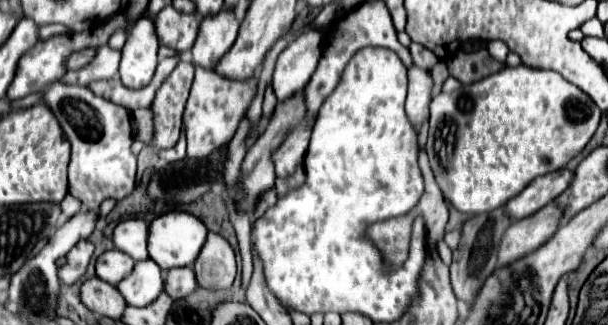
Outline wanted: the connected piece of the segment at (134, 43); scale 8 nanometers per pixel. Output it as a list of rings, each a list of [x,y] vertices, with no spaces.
[[[141,17],[123,47],[123,57],[119,65],[119,75],[125,87],[143,89],[151,83],[157,67],[157,33],[149,17]]]

